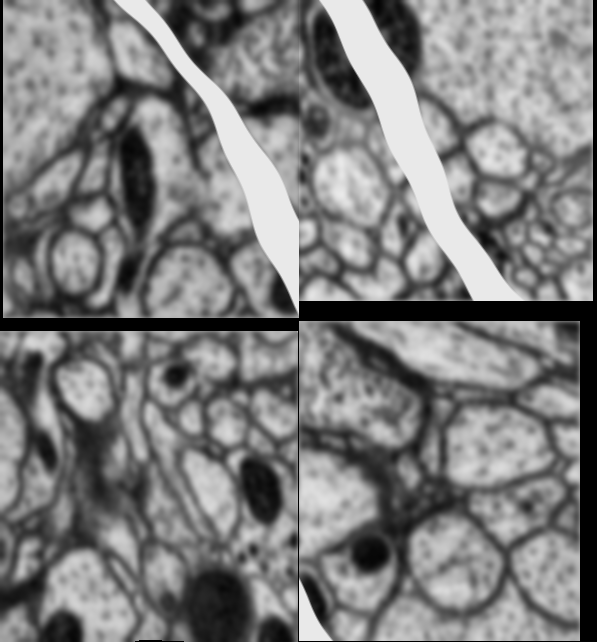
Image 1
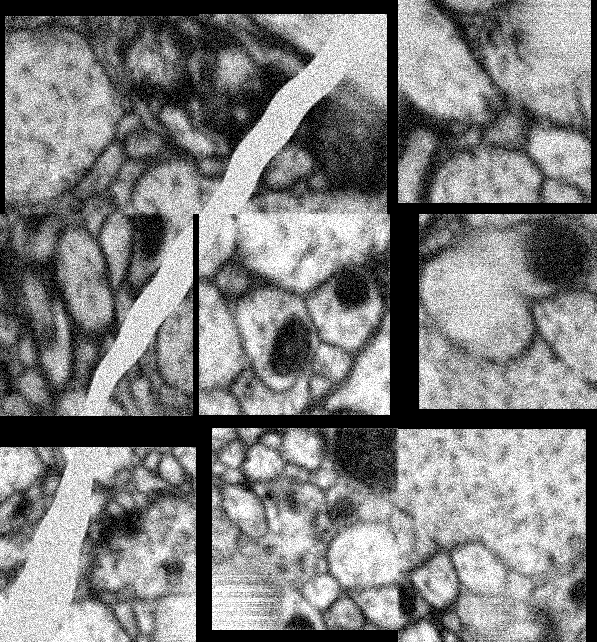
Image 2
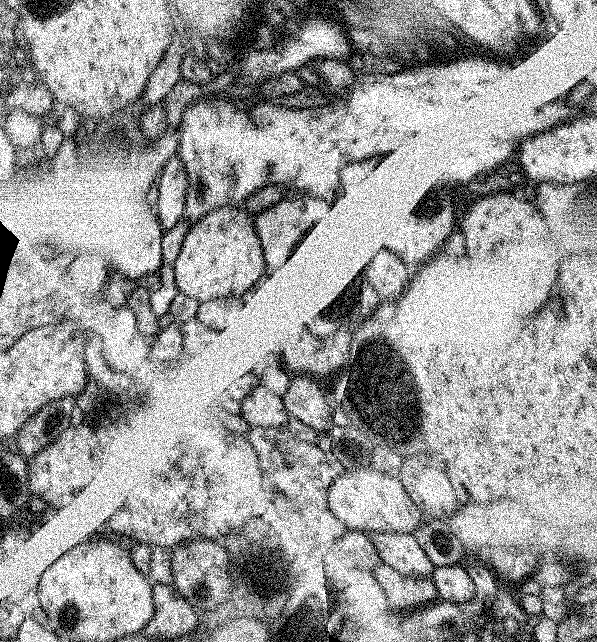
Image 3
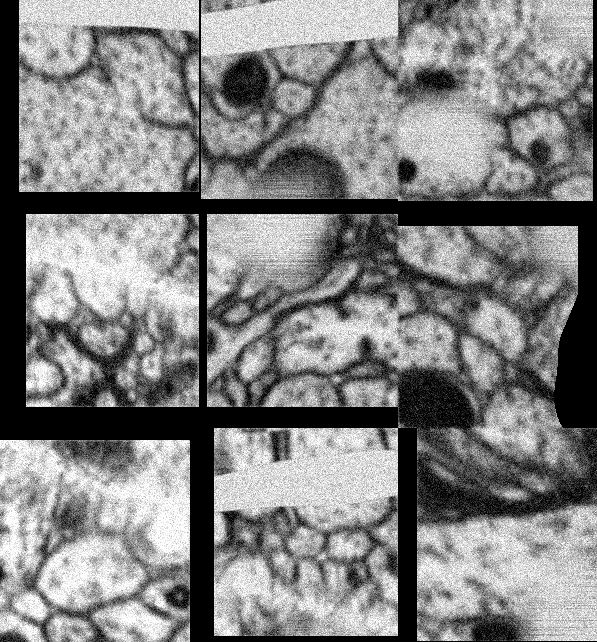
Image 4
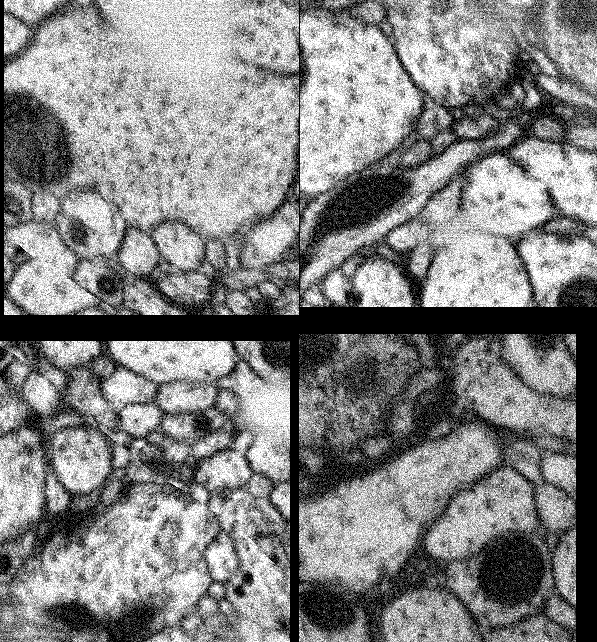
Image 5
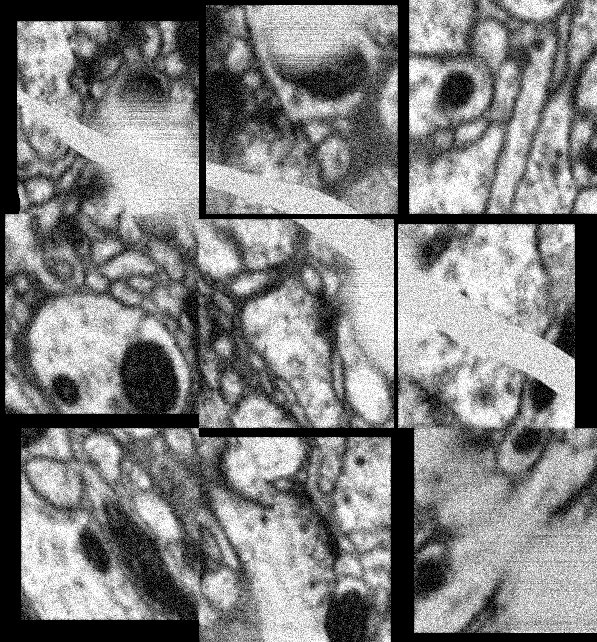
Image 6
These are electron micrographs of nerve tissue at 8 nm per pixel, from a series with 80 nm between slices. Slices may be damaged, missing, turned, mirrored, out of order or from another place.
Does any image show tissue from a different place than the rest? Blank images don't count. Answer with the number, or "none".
6

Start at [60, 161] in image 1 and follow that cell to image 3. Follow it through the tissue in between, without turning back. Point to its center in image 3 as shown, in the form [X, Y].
[166, 77]

